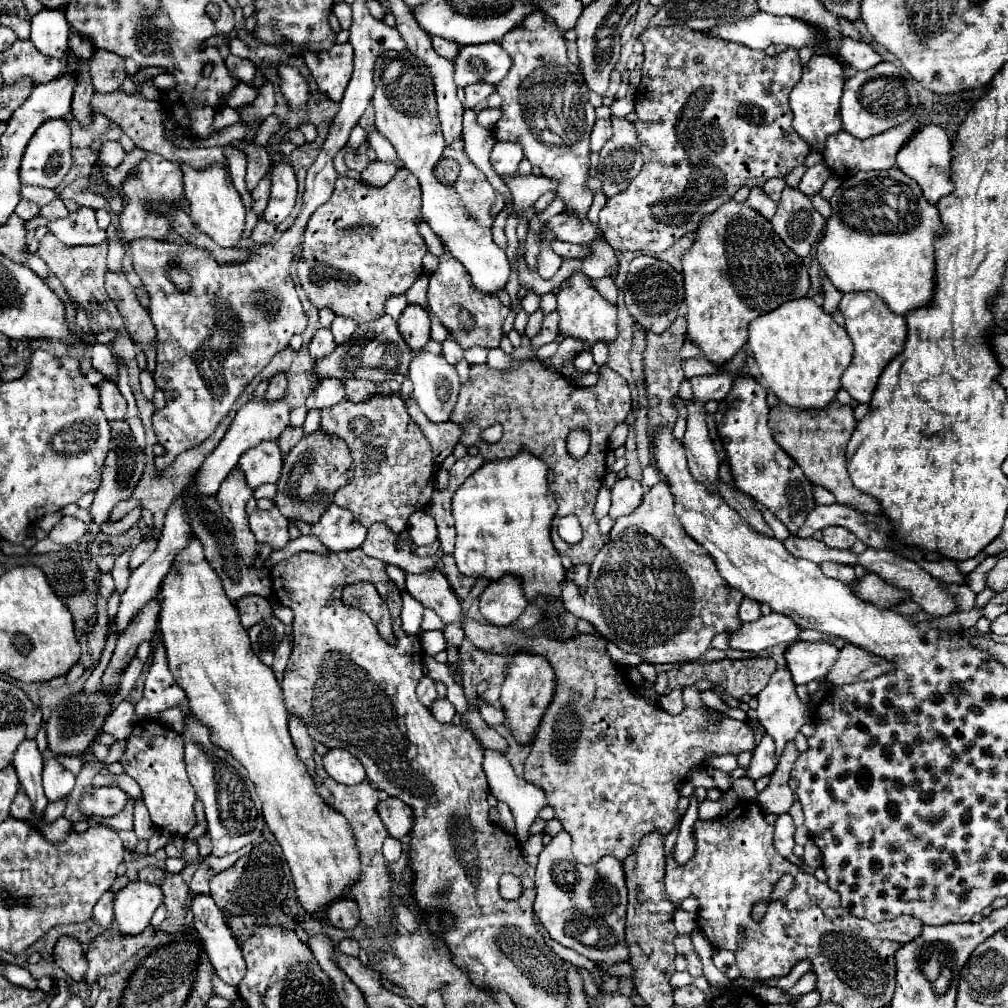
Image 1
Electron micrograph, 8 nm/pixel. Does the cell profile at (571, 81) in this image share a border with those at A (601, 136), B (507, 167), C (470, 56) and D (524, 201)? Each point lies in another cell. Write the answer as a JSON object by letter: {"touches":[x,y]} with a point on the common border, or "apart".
{"A":{"touches":[590,136]},"B":{"touches":[514,142]},"C":{"touches":[510,65]},"D":{"touches":[551,179]}}

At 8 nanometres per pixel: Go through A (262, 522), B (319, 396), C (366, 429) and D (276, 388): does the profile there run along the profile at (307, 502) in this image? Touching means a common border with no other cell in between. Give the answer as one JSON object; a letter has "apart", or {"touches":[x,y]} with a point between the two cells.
{"A":{"touches":[282,513]},"B":"apart","C":{"touches":[349,453]},"D":"apart"}

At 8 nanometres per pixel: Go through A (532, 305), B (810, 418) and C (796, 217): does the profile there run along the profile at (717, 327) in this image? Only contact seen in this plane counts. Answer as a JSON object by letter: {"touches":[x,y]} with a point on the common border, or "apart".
{"A":"apart","B":"apart","C":{"touches":[784,243]}}

